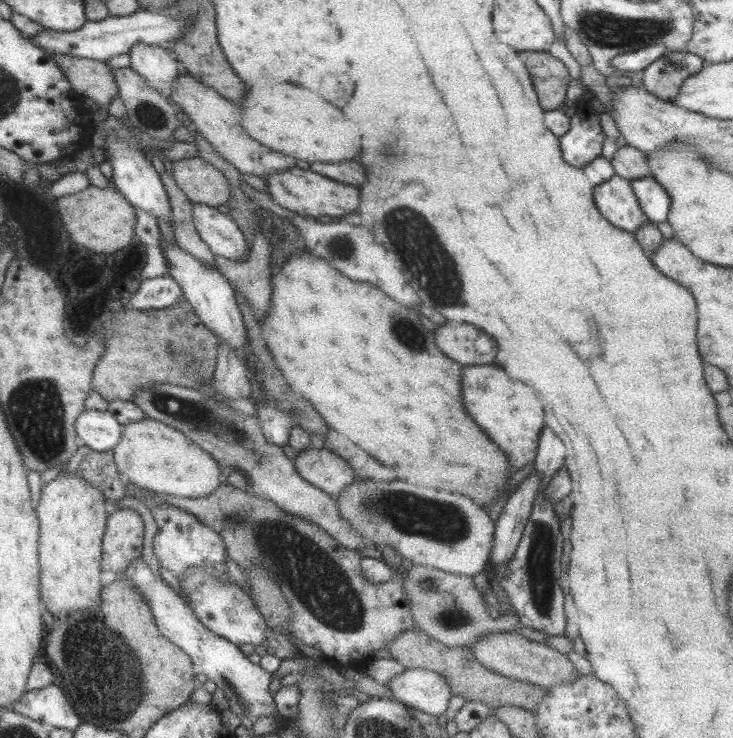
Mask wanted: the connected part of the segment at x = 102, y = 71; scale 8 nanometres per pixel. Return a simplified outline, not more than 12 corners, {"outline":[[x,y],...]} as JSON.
{"outline":[[55,53],[76,93],[101,104],[119,97],[105,62]]}

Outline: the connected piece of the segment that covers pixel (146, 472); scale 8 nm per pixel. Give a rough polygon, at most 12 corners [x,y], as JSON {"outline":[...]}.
{"outline":[[147,417],[121,425],[117,473],[139,489],[193,498],[221,467]]}

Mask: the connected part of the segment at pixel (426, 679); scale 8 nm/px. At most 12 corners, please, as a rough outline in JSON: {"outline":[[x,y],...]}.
{"outline":[[402,670],[385,684],[393,700],[437,718],[452,692],[436,672]]}

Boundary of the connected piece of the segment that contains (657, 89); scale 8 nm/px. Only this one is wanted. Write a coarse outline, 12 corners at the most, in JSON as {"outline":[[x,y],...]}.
{"outline":[[686,50],[665,52],[643,69],[641,87],[669,100],[704,65]]}

